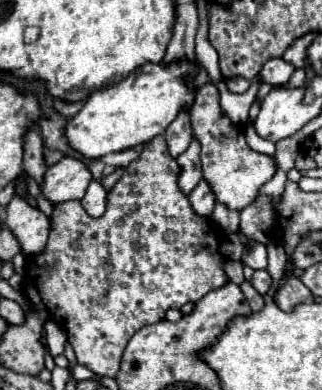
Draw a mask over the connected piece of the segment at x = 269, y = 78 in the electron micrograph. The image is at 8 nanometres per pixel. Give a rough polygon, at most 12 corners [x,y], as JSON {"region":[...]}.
{"region":[[273,58],[257,76],[263,84],[279,86],[295,68],[283,58]]}

